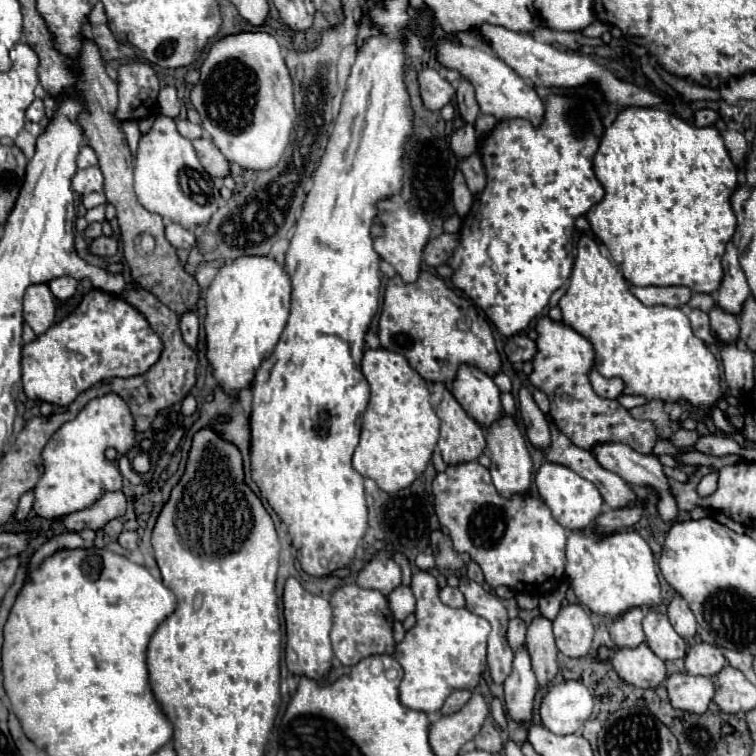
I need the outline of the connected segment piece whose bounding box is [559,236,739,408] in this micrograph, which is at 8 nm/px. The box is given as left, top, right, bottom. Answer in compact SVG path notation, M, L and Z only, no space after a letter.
M581 236L579 240L571 282L567 294L559 300L559 308L563 322L593 344L597 372L625 382L623 394L645 396L665 404L685 400L697 408L711 408L721 398L729 405L738 405L737 398L723 394L719 362L707 344L693 336L687 314L673 306L641 304L629 292L619 266L599 252L599 244L591 236Z

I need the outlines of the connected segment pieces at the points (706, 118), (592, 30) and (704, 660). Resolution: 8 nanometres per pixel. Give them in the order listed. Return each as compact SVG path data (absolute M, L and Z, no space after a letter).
M701 109L694 113L694 123L698 127L714 126L719 115L711 109Z
M591 22L587 28L583 28L581 30L581 34L583 36L591 36L591 38L599 38L603 32L607 32L609 30L609 26L607 24L603 24L603 22Z
M697 642L695 646L689 648L689 652L685 656L685 668L689 674L715 676L725 664L727 664L727 660L721 654L721 650L707 642Z

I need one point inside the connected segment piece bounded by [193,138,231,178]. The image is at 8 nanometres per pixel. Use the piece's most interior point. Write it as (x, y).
(213, 161)

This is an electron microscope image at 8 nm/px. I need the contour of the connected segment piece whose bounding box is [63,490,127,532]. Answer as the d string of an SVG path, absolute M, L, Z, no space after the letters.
M123 490L105 492L89 508L65 516L63 524L67 530L73 530L73 532L81 532L85 528L101 530L107 522L121 518L125 514L125 510L127 510L127 496Z

